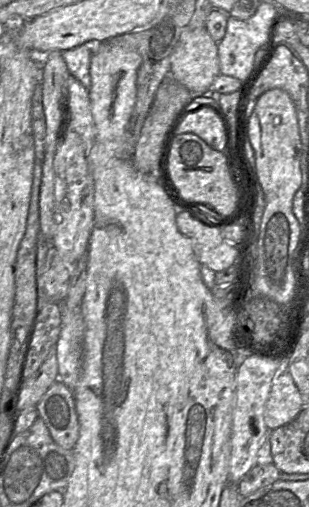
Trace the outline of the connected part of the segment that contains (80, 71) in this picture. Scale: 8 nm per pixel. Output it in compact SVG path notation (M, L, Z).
M91 40L62 52L62 57L70 74L79 80L88 90L91 86L91 57L102 48L103 42L106 41Z

